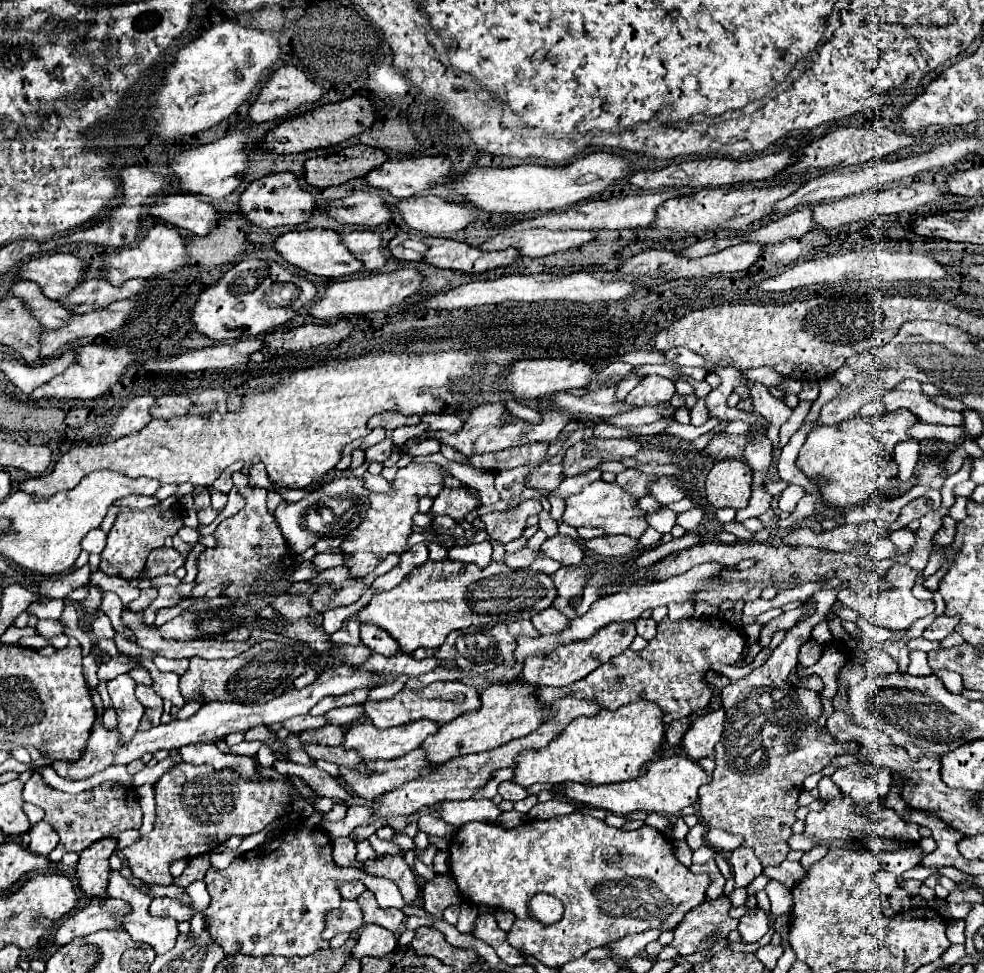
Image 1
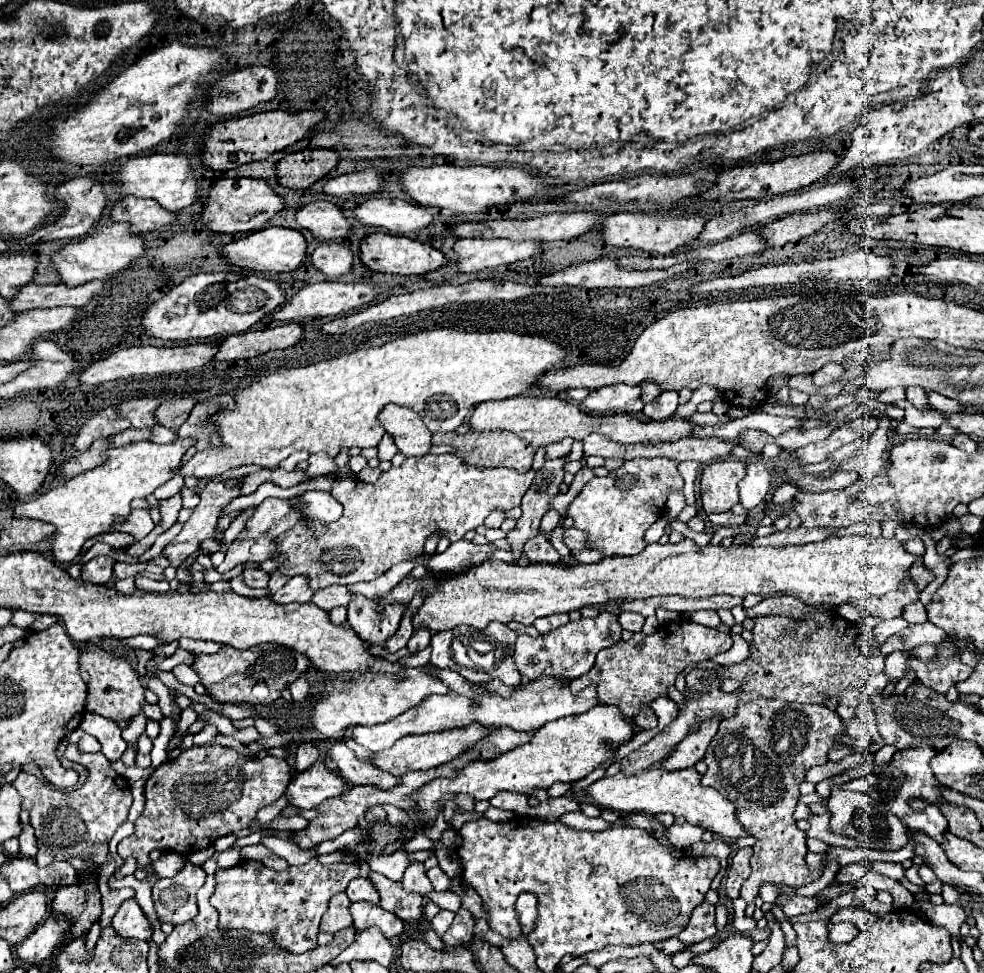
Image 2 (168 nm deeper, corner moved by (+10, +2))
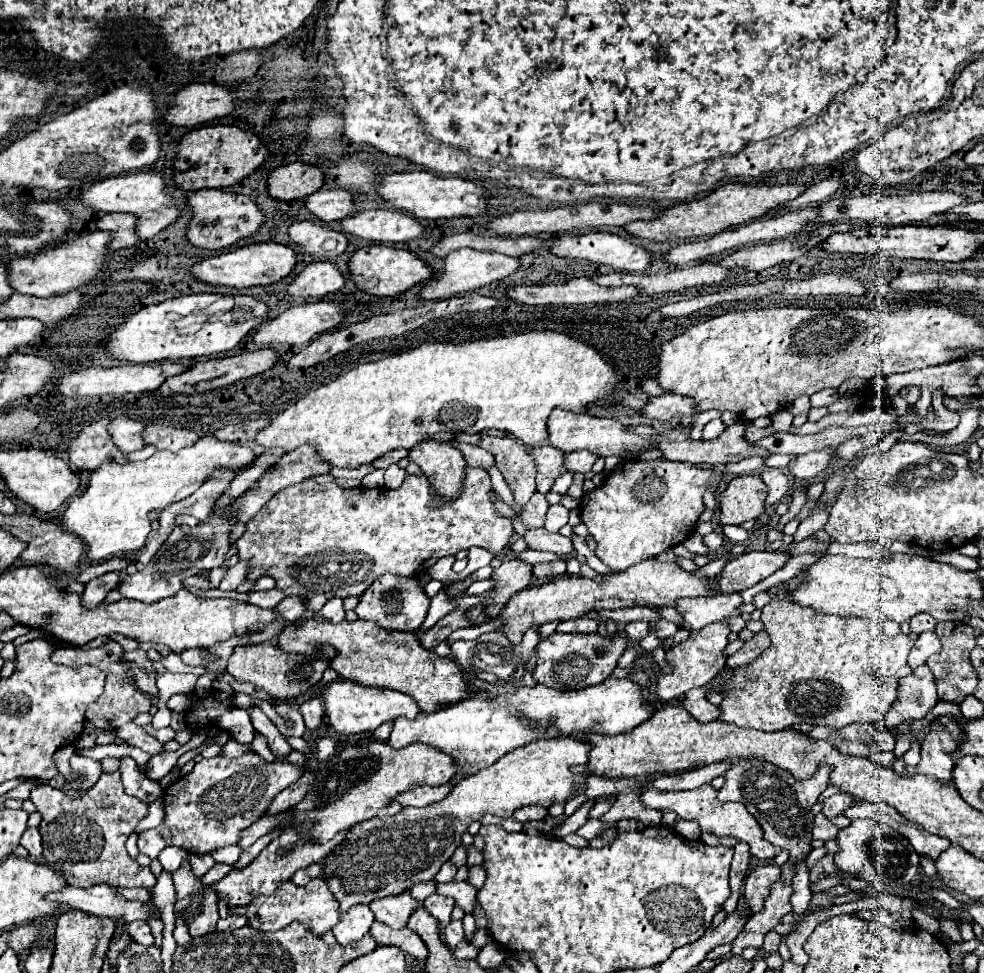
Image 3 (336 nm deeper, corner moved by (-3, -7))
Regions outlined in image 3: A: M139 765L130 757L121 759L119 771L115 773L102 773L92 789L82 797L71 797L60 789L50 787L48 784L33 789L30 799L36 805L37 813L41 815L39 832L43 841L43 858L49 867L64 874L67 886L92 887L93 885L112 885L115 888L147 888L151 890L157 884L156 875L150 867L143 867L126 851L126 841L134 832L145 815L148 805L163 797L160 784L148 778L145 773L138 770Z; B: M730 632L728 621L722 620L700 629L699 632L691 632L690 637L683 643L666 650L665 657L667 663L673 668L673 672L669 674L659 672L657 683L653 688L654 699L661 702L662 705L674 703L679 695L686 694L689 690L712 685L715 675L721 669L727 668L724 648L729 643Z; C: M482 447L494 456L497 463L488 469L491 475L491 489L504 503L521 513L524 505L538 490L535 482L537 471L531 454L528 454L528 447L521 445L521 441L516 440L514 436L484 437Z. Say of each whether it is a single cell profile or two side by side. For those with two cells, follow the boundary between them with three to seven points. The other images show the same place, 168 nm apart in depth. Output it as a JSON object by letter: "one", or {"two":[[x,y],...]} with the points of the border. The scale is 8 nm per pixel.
{"A":{"two":[[119,771],[123,789],[147,805]]},"B":"one","C":{"two":[[497,465],[496,467],[510,489],[513,499],[523,507]]}}

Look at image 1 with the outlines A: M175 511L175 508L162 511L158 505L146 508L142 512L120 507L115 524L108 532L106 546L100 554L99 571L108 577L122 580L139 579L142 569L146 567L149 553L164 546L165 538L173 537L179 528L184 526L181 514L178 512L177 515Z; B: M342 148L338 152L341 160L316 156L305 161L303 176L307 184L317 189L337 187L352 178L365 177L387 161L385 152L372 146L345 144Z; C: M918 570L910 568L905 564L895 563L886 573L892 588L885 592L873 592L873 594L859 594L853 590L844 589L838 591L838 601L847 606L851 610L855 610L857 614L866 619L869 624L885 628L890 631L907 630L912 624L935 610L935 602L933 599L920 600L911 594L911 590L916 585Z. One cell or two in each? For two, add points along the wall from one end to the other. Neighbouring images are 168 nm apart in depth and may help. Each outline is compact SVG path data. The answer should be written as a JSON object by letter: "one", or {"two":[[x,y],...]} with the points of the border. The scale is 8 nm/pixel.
{"A":"one","B":"one","C":"one"}

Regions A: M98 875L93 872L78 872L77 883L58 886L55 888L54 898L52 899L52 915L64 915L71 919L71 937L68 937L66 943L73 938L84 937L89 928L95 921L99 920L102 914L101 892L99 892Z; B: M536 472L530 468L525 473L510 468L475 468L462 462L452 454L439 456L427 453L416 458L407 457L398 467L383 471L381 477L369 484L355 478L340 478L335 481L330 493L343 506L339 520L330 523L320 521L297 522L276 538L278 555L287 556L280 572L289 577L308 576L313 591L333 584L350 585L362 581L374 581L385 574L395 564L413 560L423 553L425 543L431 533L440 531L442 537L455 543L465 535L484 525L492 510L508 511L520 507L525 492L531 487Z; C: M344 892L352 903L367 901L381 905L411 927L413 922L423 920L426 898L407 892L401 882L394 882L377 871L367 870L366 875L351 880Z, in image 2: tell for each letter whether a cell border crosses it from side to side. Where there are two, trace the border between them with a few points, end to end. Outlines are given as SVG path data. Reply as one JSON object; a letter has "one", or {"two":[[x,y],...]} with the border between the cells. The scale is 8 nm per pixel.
{"A":"one","B":"one","C":{"two":[[366,875],[378,893],[379,904]]}}

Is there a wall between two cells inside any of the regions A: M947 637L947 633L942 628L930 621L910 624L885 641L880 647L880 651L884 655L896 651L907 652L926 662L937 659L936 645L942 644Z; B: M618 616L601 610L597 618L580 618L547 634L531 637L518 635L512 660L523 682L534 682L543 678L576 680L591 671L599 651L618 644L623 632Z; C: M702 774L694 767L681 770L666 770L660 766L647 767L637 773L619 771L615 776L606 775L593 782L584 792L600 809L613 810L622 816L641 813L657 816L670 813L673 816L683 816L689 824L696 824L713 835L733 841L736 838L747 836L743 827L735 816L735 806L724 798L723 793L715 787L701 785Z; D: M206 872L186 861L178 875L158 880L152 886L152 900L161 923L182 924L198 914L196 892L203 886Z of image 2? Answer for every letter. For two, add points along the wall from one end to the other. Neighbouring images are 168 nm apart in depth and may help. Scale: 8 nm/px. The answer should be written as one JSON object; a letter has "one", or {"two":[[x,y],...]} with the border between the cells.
{"A":{"two":[[935,645],[932,643],[921,643],[908,652]]},"B":"one","C":"one","D":"one"}

